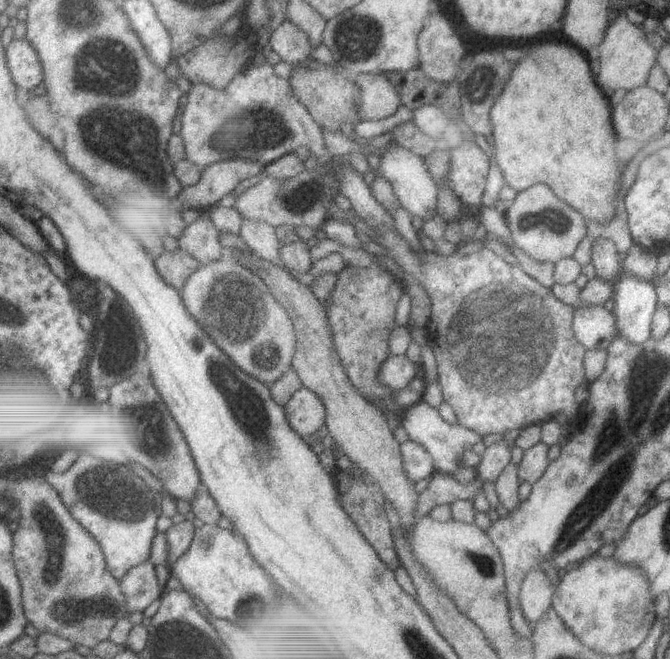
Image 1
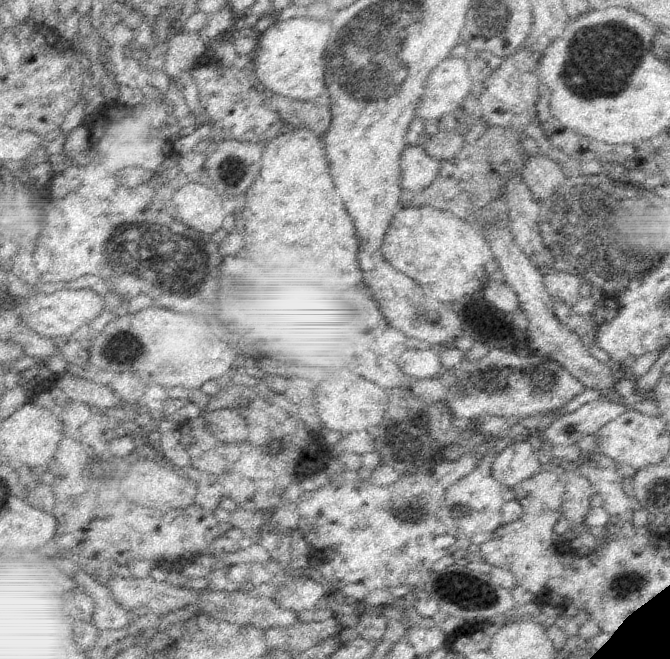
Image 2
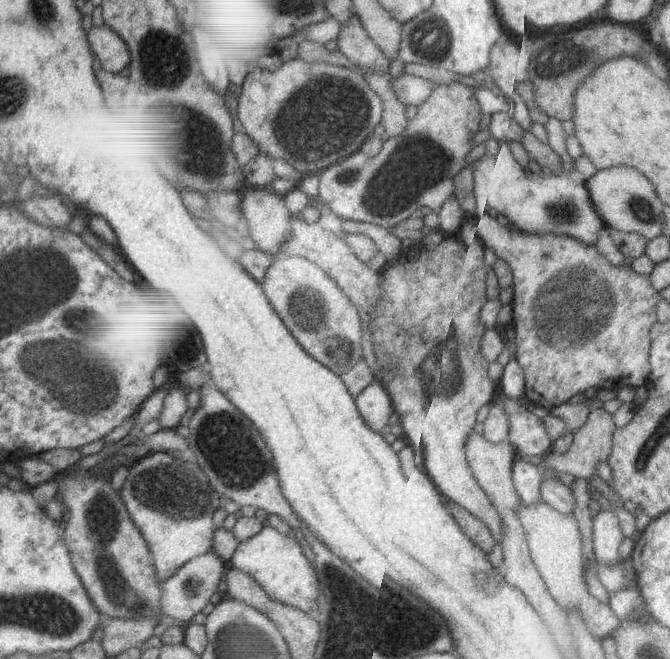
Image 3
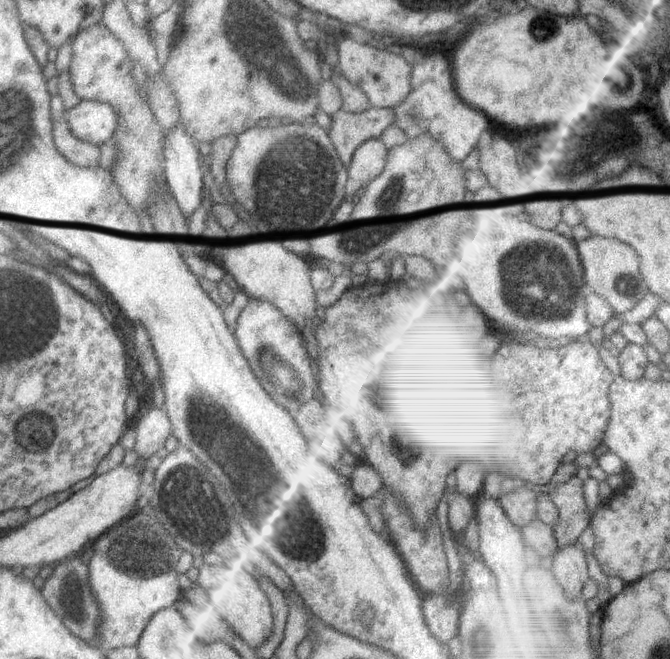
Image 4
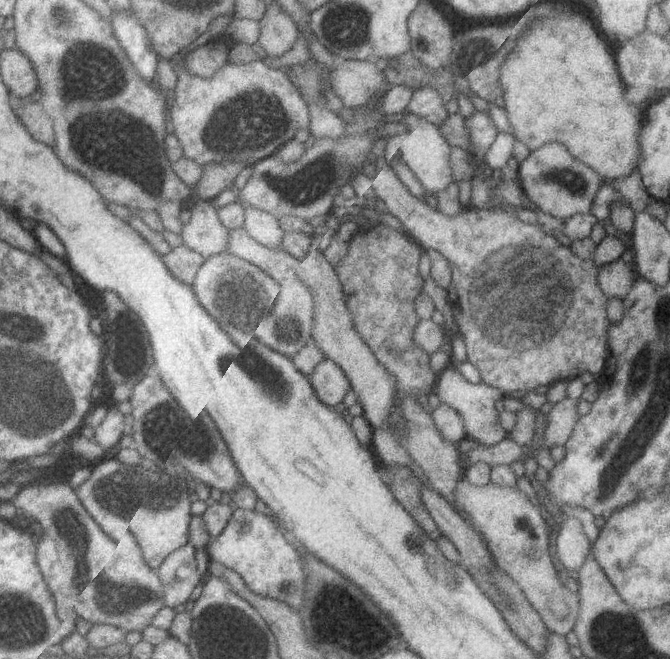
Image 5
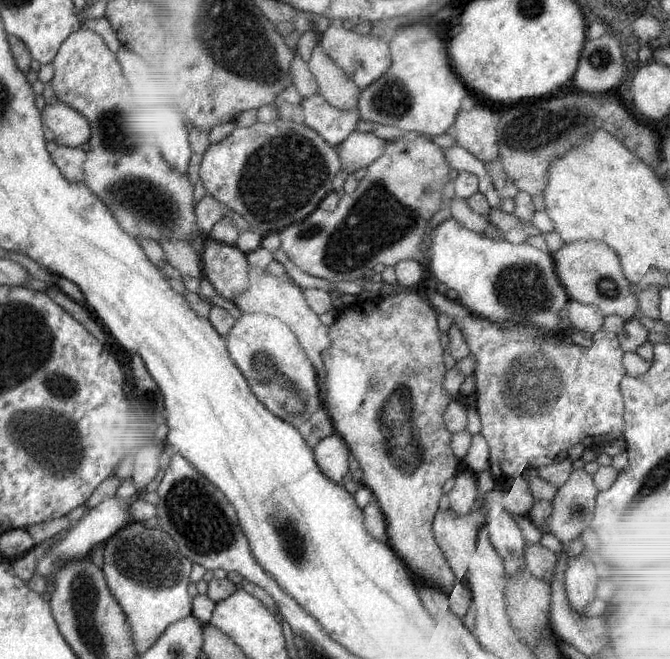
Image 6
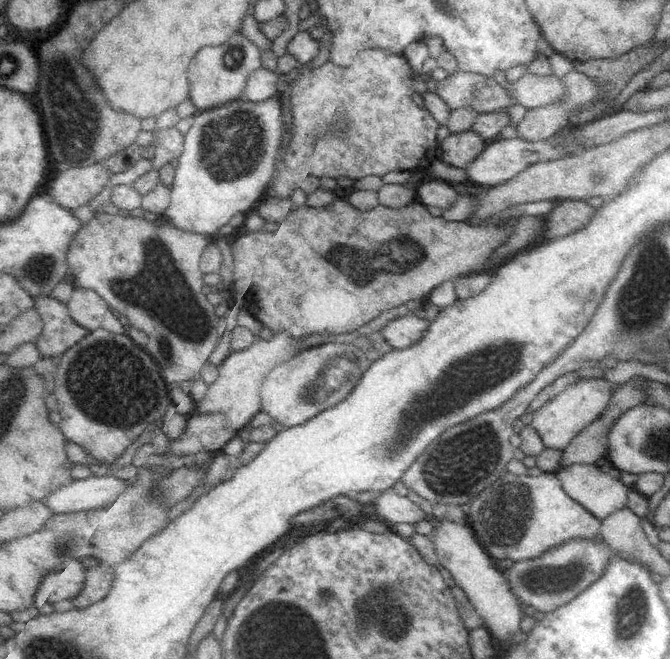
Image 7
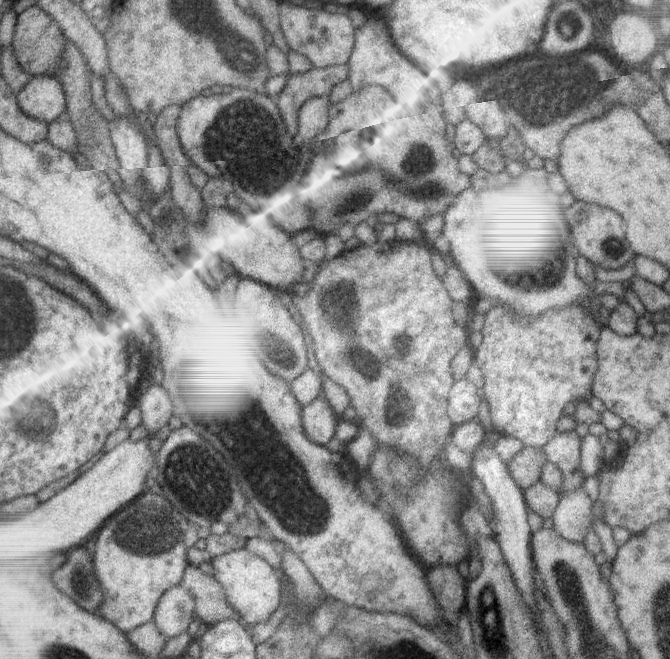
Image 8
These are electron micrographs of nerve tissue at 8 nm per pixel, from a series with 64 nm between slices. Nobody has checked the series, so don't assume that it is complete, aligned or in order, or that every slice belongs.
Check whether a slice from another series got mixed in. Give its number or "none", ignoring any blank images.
2

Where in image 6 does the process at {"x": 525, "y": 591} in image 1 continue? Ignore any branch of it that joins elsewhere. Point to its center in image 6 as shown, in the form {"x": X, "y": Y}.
{"x": 581, "y": 581}

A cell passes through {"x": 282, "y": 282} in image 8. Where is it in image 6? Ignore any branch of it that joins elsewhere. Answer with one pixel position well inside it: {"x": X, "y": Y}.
{"x": 278, "y": 298}

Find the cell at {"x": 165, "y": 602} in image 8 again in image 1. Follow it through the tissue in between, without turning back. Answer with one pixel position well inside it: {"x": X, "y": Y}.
{"x": 140, "y": 585}

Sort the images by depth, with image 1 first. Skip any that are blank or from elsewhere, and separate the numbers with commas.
1, 5, 3, 6, 7, 4, 8

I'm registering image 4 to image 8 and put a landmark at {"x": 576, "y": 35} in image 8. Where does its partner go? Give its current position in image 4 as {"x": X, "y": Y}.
{"x": 624, "y": 92}

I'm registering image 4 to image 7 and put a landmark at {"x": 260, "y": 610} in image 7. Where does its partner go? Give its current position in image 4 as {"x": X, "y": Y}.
{"x": 52, "y": 297}

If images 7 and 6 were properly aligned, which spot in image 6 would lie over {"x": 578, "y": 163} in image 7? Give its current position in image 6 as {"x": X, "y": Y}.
{"x": 506, "y": 610}

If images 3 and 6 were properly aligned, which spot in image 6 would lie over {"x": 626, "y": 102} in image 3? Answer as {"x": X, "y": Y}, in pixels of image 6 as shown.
{"x": 596, "y": 172}

